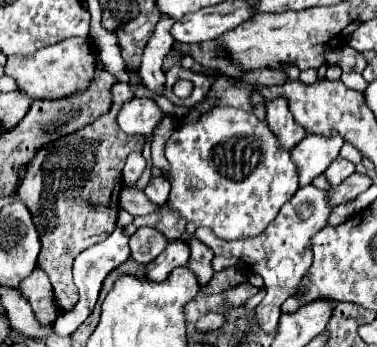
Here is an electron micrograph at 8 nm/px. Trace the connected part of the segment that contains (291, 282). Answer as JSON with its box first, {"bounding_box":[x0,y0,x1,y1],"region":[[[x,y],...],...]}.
{"bounding_box":[195,185,331,331],"region":[[[313,185],[301,187],[279,211],[277,219],[269,223],[269,229],[265,229],[261,235],[253,239],[217,239],[213,231],[199,227],[195,231],[195,237],[203,241],[211,251],[213,251],[213,269],[221,271],[225,267],[241,267],[243,271],[253,271],[259,273],[265,279],[265,289],[267,295],[265,299],[257,305],[255,317],[261,329],[265,331],[275,331],[277,329],[277,319],[279,319],[279,307],[281,303],[291,297],[297,291],[297,285],[305,271],[311,267],[311,243],[309,239],[321,231],[327,225],[327,217],[331,213],[329,199],[325,191],[315,189]]]}

